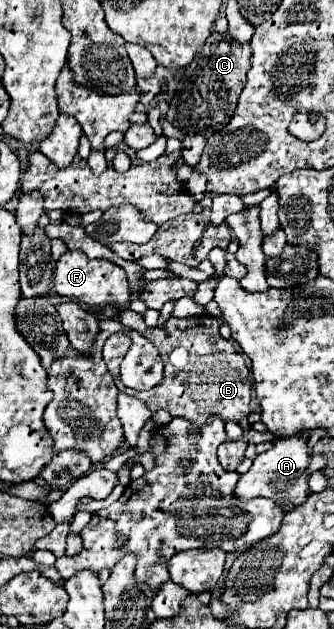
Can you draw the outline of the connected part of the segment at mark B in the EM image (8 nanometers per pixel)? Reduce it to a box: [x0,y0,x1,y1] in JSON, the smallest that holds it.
[115,314,253,428]

